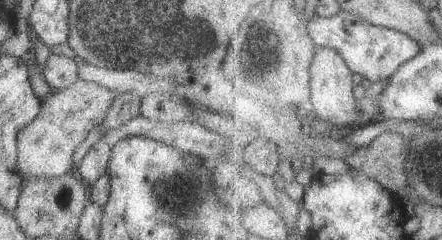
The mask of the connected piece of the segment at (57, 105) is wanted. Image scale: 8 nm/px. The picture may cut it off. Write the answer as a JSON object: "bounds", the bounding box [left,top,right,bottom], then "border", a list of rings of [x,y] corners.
{"bounds":[17,81,116,183],"border":[[[77,81],[68,88],[50,93],[43,101],[38,116],[17,136],[18,166],[22,183],[28,178],[56,178],[74,171],[73,155],[81,150],[86,138],[107,117],[116,93],[93,82]]]}

